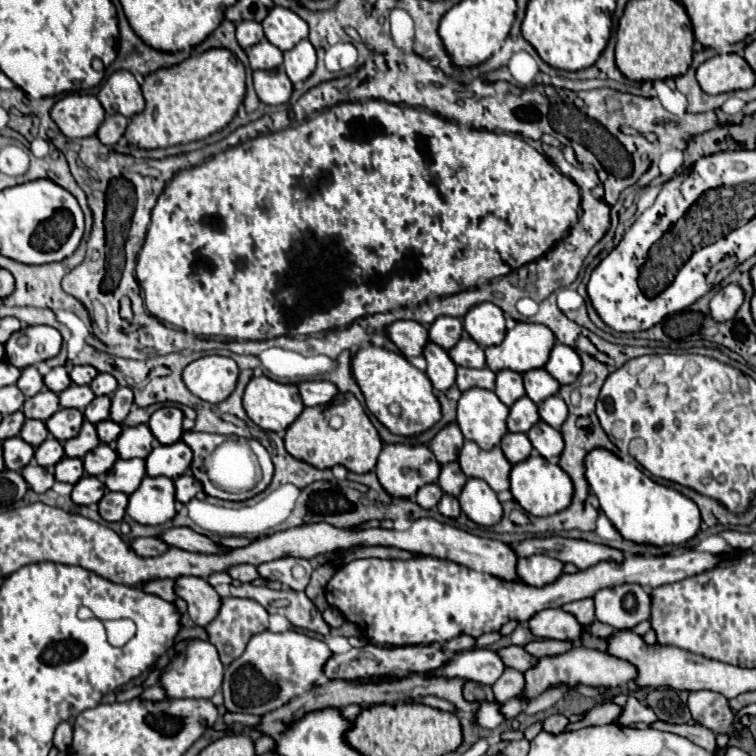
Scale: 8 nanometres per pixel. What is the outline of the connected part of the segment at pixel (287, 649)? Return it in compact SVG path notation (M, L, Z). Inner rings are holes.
M264 630L248 642L244 654L232 660L224 672L224 706L228 712L242 714L268 714L288 700L296 698L302 690L314 686L324 676L324 664L332 656L332 650L326 642L312 638L308 634L286 630L286 632L270 632Z

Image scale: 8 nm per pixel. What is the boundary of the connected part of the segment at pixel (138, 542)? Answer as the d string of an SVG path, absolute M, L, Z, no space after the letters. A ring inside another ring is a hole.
M154 536L154 538L136 538L136 540L130 542L130 546L136 550L138 556L160 556L170 548L158 536Z

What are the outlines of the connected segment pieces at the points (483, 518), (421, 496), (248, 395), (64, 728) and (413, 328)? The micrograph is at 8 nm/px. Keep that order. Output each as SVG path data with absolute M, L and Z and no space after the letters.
M470 478L460 494L462 512L480 526L494 526L502 520L502 504L496 492L478 478Z
M426 484L426 486L422 486L420 490L418 490L418 494L416 494L416 502L422 506L422 508L434 508L438 502L440 502L440 498L442 498L442 488L438 486L438 484Z
M268 376L252 378L244 392L244 410L248 418L268 432L286 430L304 410L294 384L280 384Z
M60 722L56 728L56 734L54 734L54 746L64 752L64 750L68 750L70 742L72 742L72 726L68 722Z
M398 320L388 326L388 338L400 348L406 358L422 356L424 344L428 342L428 330L412 320Z

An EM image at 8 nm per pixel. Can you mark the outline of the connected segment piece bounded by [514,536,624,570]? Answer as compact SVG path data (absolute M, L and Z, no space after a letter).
M560 536L524 540L520 546L514 546L514 552L518 556L546 554L546 556L558 558L562 562L572 562L580 570L592 568L604 560L614 560L614 562L624 560L624 552L616 550L612 546L592 544L586 540L570 540L570 538L560 538Z

